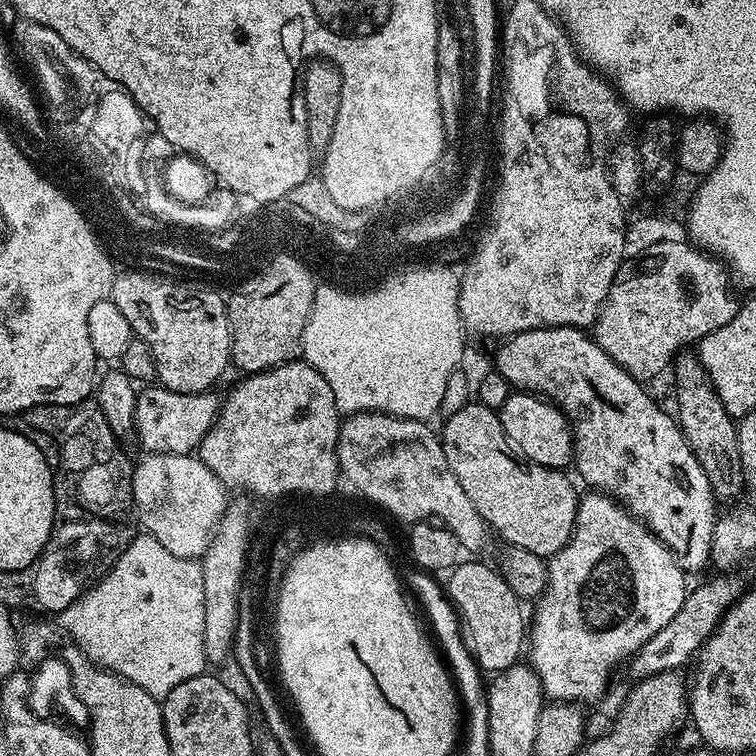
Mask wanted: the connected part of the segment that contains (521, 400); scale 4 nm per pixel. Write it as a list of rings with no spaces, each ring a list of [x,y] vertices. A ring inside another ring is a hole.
[[[513,391],[498,409],[502,430],[523,459],[547,468],[567,469],[574,460],[574,437],[568,417],[557,405],[531,393]]]

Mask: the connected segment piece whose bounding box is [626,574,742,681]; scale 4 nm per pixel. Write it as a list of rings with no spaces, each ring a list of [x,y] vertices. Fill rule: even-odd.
[[[716,574],[713,580],[698,585],[693,592],[691,589],[685,595],[678,614],[674,614],[674,618],[670,618],[670,622],[666,622],[666,626],[662,626],[662,630],[658,630],[658,634],[654,634],[654,638],[650,638],[650,642],[646,642],[646,646],[642,646],[627,661],[626,669],[628,668],[633,681],[683,669],[683,664],[688,659],[689,663],[699,653],[712,631],[720,625],[720,619],[742,595],[742,587],[740,588],[739,582],[732,576],[735,575]]]

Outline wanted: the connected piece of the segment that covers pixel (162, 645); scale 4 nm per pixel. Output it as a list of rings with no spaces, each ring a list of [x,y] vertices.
[[[138,540],[132,548],[128,549],[127,556],[124,556],[120,564],[113,564],[112,569],[103,576],[95,584],[89,587],[87,592],[79,596],[67,610],[59,613],[59,627],[72,635],[72,644],[77,648],[81,648],[84,655],[92,661],[93,664],[106,668],[110,672],[115,672],[124,680],[130,681],[131,684],[142,686],[142,690],[146,690],[150,695],[163,698],[170,694],[170,690],[174,690],[174,686],[182,686],[182,682],[186,682],[190,678],[201,675],[205,671],[206,661],[204,659],[204,643],[202,642],[202,630],[204,623],[202,622],[202,570],[199,563],[195,559],[186,557],[175,557],[170,554],[166,547],[159,543],[153,543],[153,540]]]

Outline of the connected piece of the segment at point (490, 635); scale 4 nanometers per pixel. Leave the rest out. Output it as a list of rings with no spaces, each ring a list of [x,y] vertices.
[[[457,563],[447,577],[447,598],[456,609],[466,650],[481,670],[495,674],[517,663],[521,659],[520,651],[523,648],[525,651],[526,616],[524,620],[524,612],[520,609],[522,601],[496,568],[488,564],[464,563]]]

